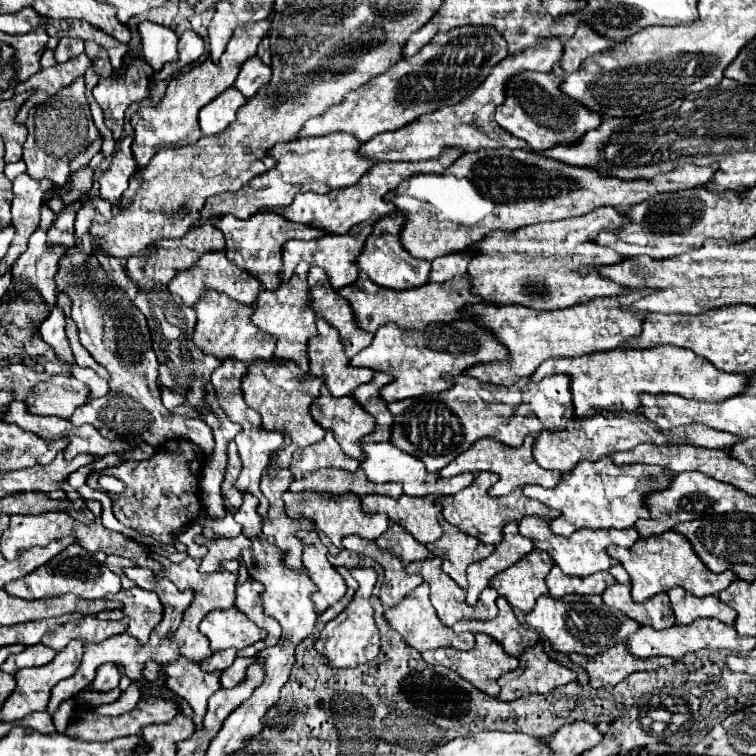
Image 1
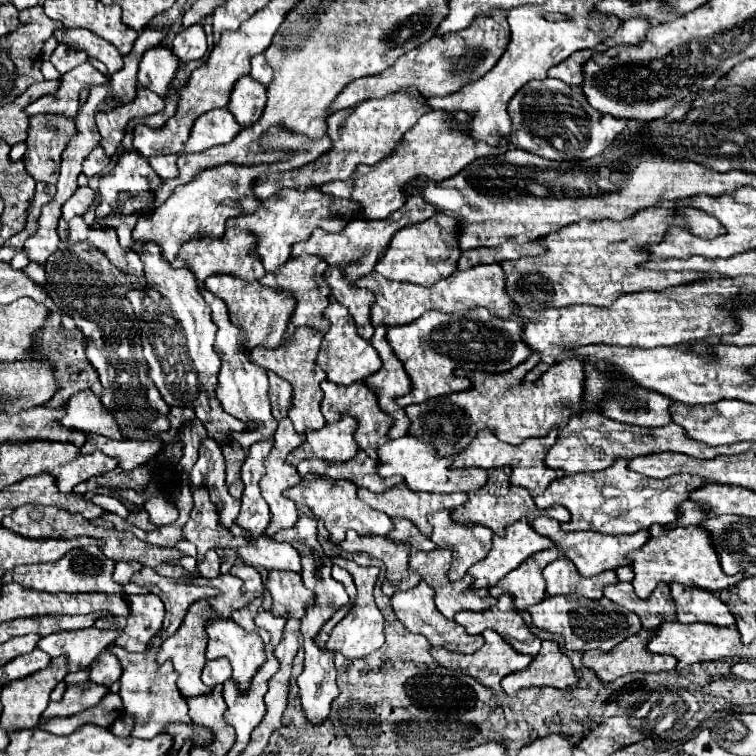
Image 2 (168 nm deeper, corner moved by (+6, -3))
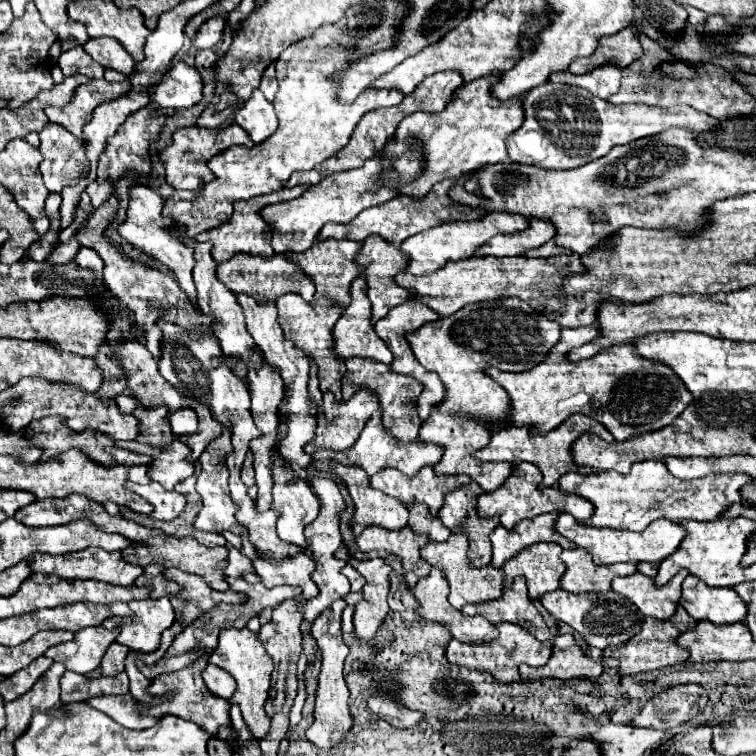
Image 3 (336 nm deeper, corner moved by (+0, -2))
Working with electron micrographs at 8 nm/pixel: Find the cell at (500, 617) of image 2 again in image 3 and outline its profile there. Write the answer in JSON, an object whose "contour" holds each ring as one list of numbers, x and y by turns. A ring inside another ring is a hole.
{"contour":[[519,576,509,588,503,590,503,596,491,602,483,602,483,604,467,604,461,610,467,616,487,616,487,620,491,620,491,624,499,624,499,622,513,622,519,624,523,628,527,628,531,634,537,636,537,640,549,640,549,628,545,626,539,610,533,606,529,594,527,594,527,584,525,578]]}

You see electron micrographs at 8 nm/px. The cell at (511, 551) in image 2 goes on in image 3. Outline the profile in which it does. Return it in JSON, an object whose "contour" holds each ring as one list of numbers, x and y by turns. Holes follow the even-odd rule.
{"contour":[[553,512,553,514,535,516,531,520,523,520,513,530,497,526,491,532,491,544,493,544,493,560,491,560,491,564,495,568,497,566,501,568,511,556,515,556,517,552,521,552,523,548,527,548,527,546,531,546,535,542,557,542,563,548,575,548,577,544,563,538,555,530,555,520,559,518,559,514,561,512]]}

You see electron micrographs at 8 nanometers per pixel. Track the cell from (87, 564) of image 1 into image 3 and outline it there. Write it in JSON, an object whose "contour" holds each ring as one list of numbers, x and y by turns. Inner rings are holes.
{"contour":[[85,548,79,552,63,554,63,556,51,556,51,554,33,554,29,560,33,572,43,572,43,574,57,574,63,578,81,578,81,580,101,580,101,582,111,582,111,584,123,584,131,586,141,574,143,568,129,564,121,558,121,552,107,552,101,548]]}

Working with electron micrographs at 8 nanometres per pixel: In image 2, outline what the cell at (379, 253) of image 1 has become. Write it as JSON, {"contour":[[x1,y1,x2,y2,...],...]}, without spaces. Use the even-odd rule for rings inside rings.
{"contour":[[437,215,427,221,399,229,391,237,385,253,379,257,379,261,375,265,375,273,381,273,389,281,415,283,415,285,423,285,423,287,431,287,437,281,449,277,455,271,457,259,461,255,457,251,457,241,453,241,453,233,457,231,457,221,461,221,461,219]]}

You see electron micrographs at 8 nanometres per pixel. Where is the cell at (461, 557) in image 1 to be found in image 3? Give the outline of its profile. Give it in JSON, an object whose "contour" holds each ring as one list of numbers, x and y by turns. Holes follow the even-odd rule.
{"contour":[[471,482,467,486,461,486,453,492,447,492,443,508,439,510,439,518,441,522,455,534,465,534,469,538,469,560,481,568,483,564,491,562,491,540,489,534,495,530,495,526,499,526,499,518,481,518,477,514,477,496,483,494,483,488,477,482]]}

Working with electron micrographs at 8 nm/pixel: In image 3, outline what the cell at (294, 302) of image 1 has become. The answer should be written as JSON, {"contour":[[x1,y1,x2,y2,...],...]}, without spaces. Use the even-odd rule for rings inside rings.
{"contour":[[327,238,323,242,315,242,311,248,307,248,305,252,299,254,291,254,289,260,299,264,315,282,315,300,319,298,331,298,339,304,343,304,343,308,351,302,351,282,363,272,363,268,355,262,357,254,361,252,363,242,353,242,353,240,335,240,335,238]]}

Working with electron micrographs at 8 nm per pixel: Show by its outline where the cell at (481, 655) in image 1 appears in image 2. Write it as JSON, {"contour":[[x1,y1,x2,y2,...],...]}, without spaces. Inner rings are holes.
{"contour":[[485,631,485,633,483,633,483,639,485,639,485,645,483,645,479,651,475,651,473,655,453,653,453,651,447,651,445,647,431,647,431,655,433,655,433,659,435,659,441,667,451,669,451,671,465,673,465,675,473,677,475,681,479,681,481,685,485,685,485,687,489,687,489,689,501,691,501,685,499,685,501,679,503,679,505,675,509,675,509,673,515,673,515,671,519,671,519,669,525,669,525,667,533,661,533,657,525,657,523,653,517,653,509,643,503,641,501,635,497,635,497,633,493,633,493,631]]}

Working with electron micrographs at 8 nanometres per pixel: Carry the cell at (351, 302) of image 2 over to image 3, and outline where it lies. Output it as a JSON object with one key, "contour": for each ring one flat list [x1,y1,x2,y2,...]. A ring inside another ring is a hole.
{"contour":[[371,234,363,242,363,252,359,254,359,264,363,264,363,272,367,276,367,286,369,286,367,296,373,304,373,320,371,322,377,322,379,318,383,318,393,306,399,306,399,304,411,300,411,292,407,292,405,288,401,288,395,282,395,276,407,266,407,254,401,248,395,248,393,244,389,244,381,236]]}

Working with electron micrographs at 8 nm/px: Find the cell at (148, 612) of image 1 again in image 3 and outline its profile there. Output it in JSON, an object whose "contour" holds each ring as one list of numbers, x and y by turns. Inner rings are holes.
{"contour":[[169,598,134,600,128,606,134,616,125,618,125,623,121,624,117,642,143,654,155,652,159,648,161,632,167,630,175,620]]}

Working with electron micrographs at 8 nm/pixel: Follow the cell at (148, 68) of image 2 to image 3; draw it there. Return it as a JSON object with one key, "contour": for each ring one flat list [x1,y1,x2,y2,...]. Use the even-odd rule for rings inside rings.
{"contour":[[177,62,163,80,151,88,149,98,159,108,191,108,203,100,203,80,201,74,185,64]]}

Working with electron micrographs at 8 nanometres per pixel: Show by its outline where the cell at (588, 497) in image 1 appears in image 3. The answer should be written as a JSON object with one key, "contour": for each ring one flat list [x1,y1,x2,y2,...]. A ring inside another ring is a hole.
{"contour":[[647,460,635,464,627,476,619,472,567,472,559,480,563,492,575,492,591,504,595,504,595,514,587,520,589,526,599,528,623,528,633,532,643,532,653,520,667,518,679,520,717,520,731,504,741,502,741,488,753,483,751,476,741,473,709,474,699,480,679,480,671,476,663,460]]}

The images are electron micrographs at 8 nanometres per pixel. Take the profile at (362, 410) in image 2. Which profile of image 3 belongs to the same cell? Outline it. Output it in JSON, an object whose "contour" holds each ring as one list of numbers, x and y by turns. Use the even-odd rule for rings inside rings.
{"contour":[[353,356,345,360,347,364,347,374,345,374,345,382,355,384,357,388,371,388,375,392,379,392,379,404,383,408,383,424,385,428,399,440,415,440,421,428,421,418,415,410,417,398,423,392,423,384,411,376,403,376,391,370,389,364,381,364,377,360,371,358,361,358,361,356]]}

